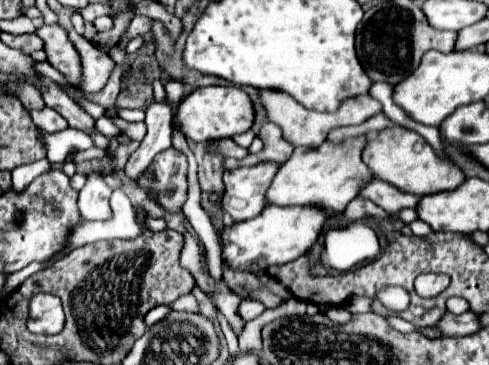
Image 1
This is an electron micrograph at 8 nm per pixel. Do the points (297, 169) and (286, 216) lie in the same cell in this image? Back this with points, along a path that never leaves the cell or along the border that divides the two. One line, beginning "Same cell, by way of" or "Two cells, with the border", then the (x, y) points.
Two cells, with the border (269, 204), (279, 205), (282, 207), (290, 205), (301, 205), (315, 208), (324, 208), (325, 212), (328, 212), (330, 215)

